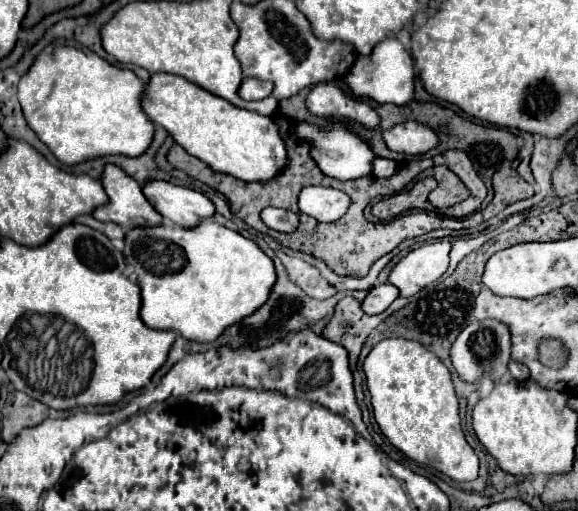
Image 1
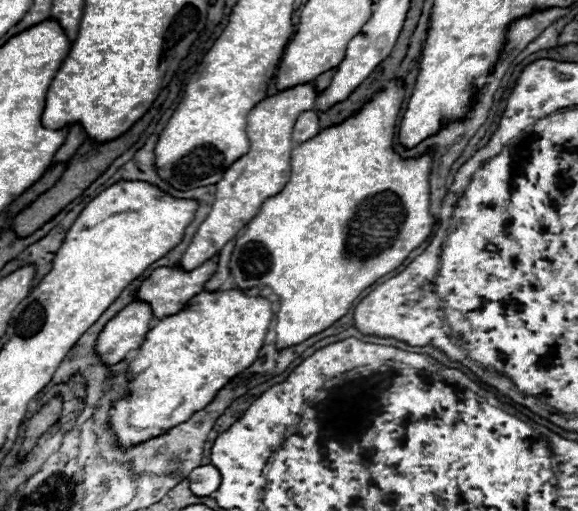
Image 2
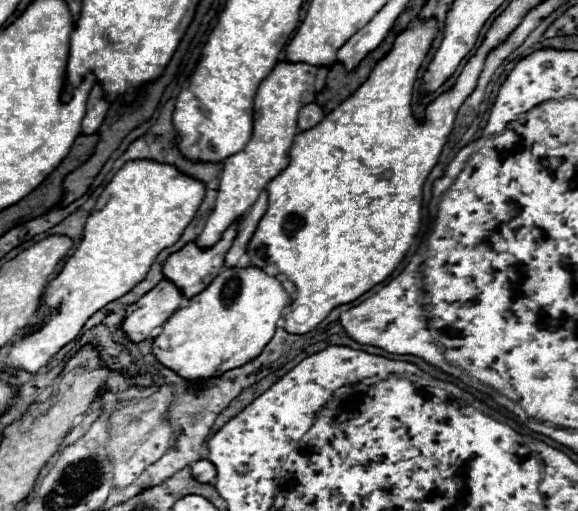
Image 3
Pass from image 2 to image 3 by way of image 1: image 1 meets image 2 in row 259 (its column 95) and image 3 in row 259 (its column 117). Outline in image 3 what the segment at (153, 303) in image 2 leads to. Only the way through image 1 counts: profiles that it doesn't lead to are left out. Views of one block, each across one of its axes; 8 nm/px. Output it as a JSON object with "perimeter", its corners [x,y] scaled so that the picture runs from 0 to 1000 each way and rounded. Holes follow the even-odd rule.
{"perimeter":[[[405,434],[384,458],[377,477],[370,477],[360,489],[346,489],[336,474],[329,474],[311,493],[301,493],[287,509],[287,521],[280,521],[284,544],[298,548],[301,560],[308,560],[322,583],[339,579],[381,536],[388,501],[405,474],[408,450],[412,450],[412,434]]]}

